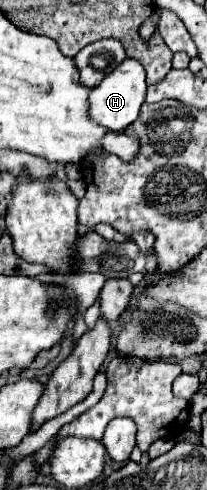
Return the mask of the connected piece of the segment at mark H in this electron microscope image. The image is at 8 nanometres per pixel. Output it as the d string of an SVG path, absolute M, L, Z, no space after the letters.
M125 58L99 86L93 88L93 92L89 94L89 104L91 104L91 118L109 128L109 130L125 130L137 116L139 116L139 108L145 102L145 70L141 66L141 62L137 62L135 58Z

